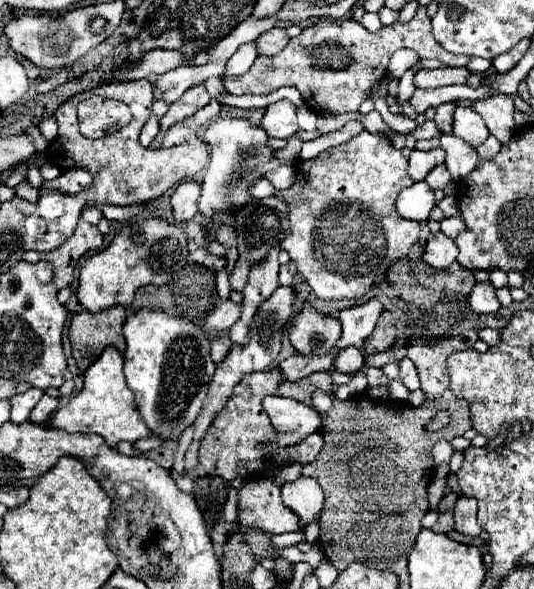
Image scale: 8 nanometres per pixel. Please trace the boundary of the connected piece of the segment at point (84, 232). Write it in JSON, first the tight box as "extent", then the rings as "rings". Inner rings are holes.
{"extent":[25,221,103,289],"rings":[[[85,221],[77,223],[77,229],[73,235],[55,251],[49,253],[37,253],[37,251],[25,251],[25,261],[49,261],[55,267],[55,287],[63,289],[69,287],[73,281],[73,269],[79,257],[91,249],[99,249],[103,243],[103,235],[95,225],[89,225]]]}

